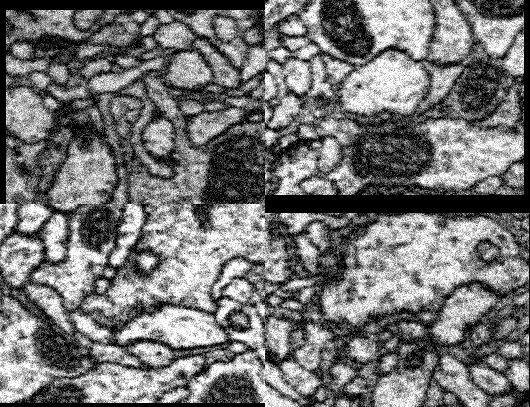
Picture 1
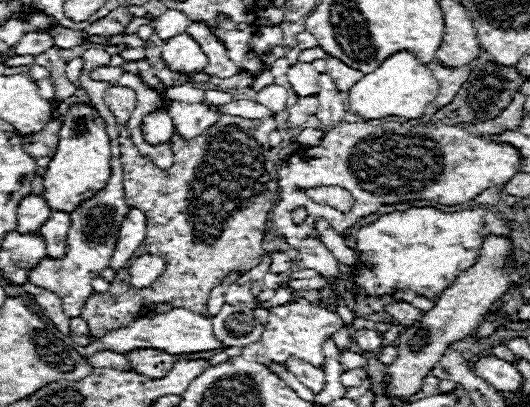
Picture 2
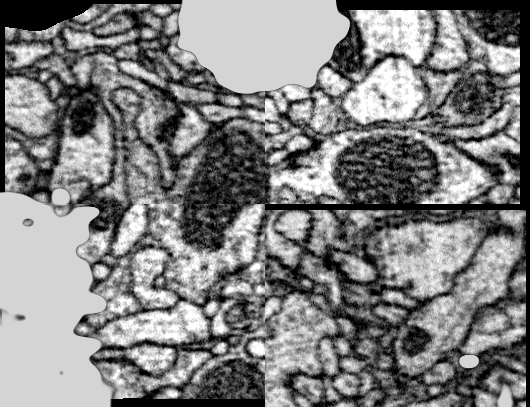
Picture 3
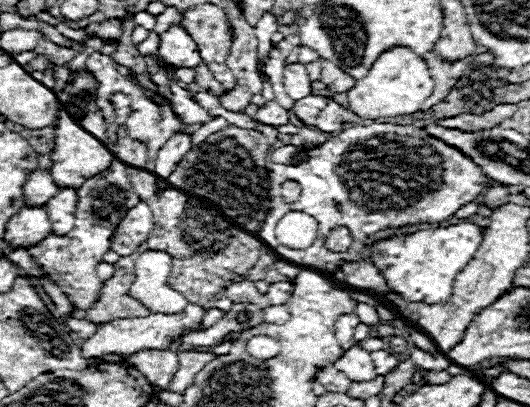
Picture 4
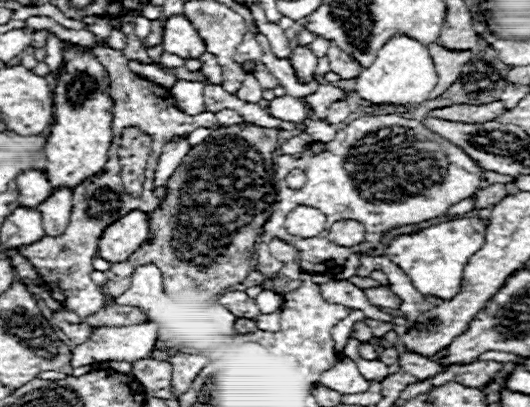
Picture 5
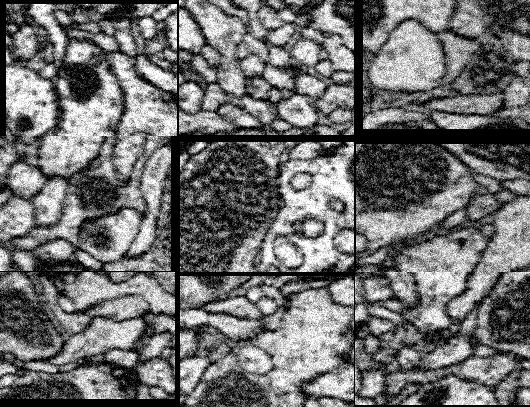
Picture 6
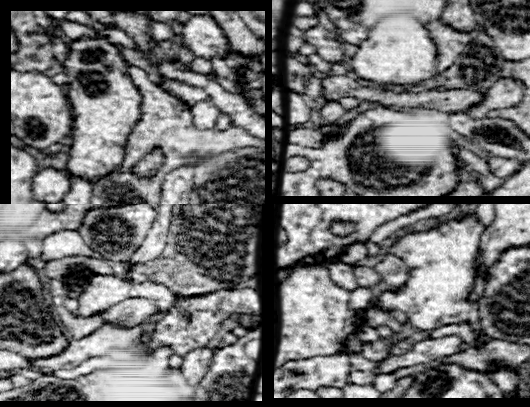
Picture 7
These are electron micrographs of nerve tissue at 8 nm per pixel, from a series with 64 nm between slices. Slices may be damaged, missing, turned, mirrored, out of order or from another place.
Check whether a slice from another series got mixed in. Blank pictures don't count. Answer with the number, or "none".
none

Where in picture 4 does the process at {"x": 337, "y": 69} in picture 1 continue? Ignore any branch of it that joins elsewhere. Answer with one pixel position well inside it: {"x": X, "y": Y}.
{"x": 338, "y": 82}

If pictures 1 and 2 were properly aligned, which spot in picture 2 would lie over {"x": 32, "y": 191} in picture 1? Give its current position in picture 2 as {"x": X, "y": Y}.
{"x": 27, "y": 182}

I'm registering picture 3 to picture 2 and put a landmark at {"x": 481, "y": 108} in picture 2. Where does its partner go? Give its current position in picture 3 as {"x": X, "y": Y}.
{"x": 471, "y": 117}

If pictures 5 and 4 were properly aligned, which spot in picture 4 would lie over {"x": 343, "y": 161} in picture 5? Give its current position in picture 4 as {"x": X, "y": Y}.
{"x": 337, "y": 169}

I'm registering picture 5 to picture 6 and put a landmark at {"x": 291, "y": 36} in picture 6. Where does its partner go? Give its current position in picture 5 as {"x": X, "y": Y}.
{"x": 289, "y": 38}

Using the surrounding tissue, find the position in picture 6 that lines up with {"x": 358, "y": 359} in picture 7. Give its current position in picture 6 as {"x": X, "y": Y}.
{"x": 361, "y": 367}

